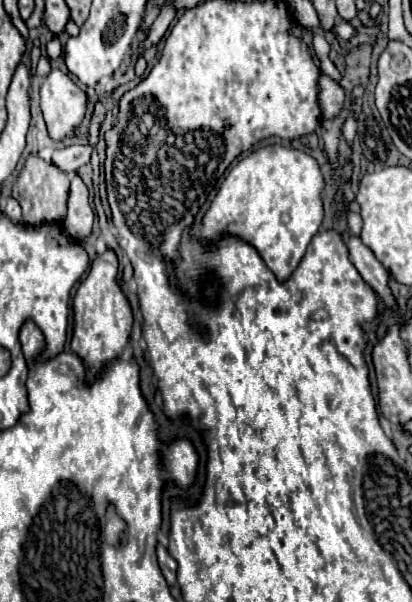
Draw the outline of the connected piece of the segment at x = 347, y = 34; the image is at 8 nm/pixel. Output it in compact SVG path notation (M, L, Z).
M342 21L342 23L336 23L334 33L336 33L338 37L342 37L342 39L350 39L350 37L356 35L356 29L354 29L354 25L352 25L350 21Z

